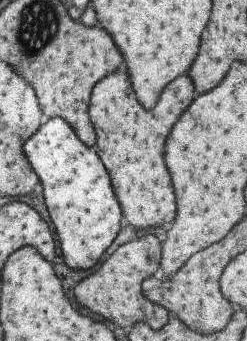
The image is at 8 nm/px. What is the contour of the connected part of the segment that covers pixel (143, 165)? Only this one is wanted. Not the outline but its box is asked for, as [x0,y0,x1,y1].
[89,71,195,227]

